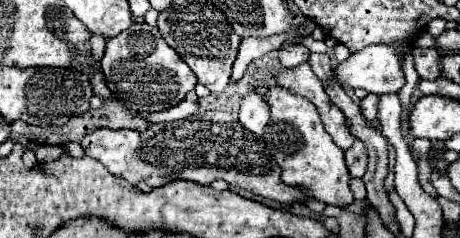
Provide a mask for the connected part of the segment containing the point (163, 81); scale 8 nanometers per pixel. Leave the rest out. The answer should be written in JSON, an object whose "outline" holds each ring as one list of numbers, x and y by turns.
{"outline":[[132,24,122,34,110,38,100,64,106,86,112,90,112,94,122,100,128,110,138,114,168,110,182,102,186,94,192,92,198,84,186,62,182,62,178,54,174,54,174,50,162,42,158,30,148,24]]}

